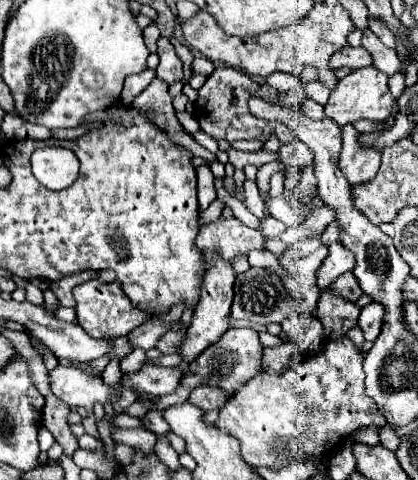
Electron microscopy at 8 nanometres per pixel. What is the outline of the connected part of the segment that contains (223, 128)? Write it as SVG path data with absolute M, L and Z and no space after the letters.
M216 68L208 76L206 84L198 90L198 94L200 94L200 98L194 104L194 116L200 124L200 128L216 140L224 138L228 142L234 142L234 140L254 140L254 138L258 138L258 140L266 142L266 138L270 134L276 134L278 140L282 144L286 144L288 140L292 140L296 136L286 124L274 122L272 128L266 128L266 120L254 118L250 114L250 110L248 110L248 98L250 96L260 96L266 102L274 102L280 92L276 92L274 88L270 88L266 84L254 84L246 74L242 74L234 68Z

